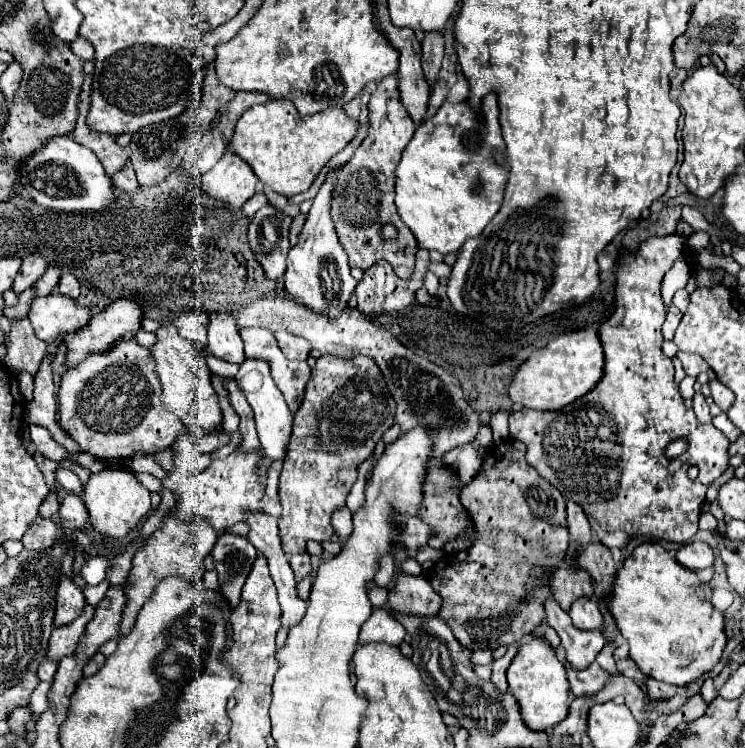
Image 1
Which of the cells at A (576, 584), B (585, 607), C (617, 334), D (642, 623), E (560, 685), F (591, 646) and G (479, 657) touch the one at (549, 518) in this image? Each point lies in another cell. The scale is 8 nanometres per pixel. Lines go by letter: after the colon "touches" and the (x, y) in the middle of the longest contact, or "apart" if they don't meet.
A: touches (548, 577)
B: apart
C: touches (536, 468)
D: apart
E: touches (527, 635)
F: touches (544, 609)
G: touches (482, 648)

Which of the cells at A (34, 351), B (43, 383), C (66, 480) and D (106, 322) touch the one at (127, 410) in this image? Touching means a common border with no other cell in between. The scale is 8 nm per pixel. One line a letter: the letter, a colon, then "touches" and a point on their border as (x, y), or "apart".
A: apart
B: touches (63, 429)
C: apart
D: touches (100, 351)

